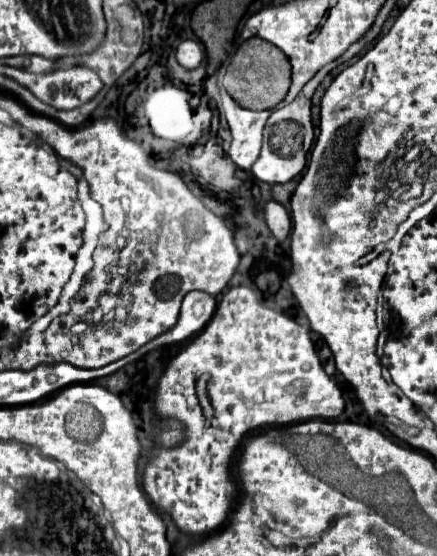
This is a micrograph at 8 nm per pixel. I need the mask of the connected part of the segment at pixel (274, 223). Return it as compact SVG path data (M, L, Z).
M270 199L270 201L264 205L264 219L266 219L268 229L272 231L272 235L274 235L278 241L284 241L284 239L290 235L290 227L292 227L290 215L288 215L288 211L286 211L278 201Z

